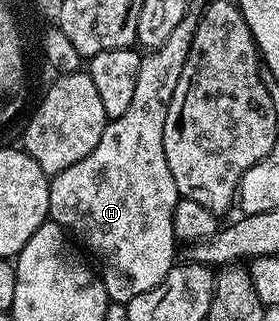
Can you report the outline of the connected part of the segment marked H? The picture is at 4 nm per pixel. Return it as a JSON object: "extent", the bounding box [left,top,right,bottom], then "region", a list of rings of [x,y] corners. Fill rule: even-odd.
{"extent":[49,18,197,305],"region":[[[193,18],[179,22],[171,38],[142,57],[139,79],[135,82],[135,98],[131,98],[127,114],[118,120],[109,120],[99,138],[99,146],[95,146],[87,158],[75,162],[75,166],[67,166],[67,170],[52,177],[49,182],[49,216],[52,223],[74,237],[77,235],[89,247],[90,254],[101,263],[99,275],[110,301],[118,304],[128,305],[131,298],[159,286],[161,279],[175,264],[173,207],[179,197],[175,178],[171,178],[171,170],[167,166],[167,154],[163,150],[163,126],[167,122],[167,110],[171,106],[175,87],[187,62],[189,43],[193,41],[197,23]]]}

